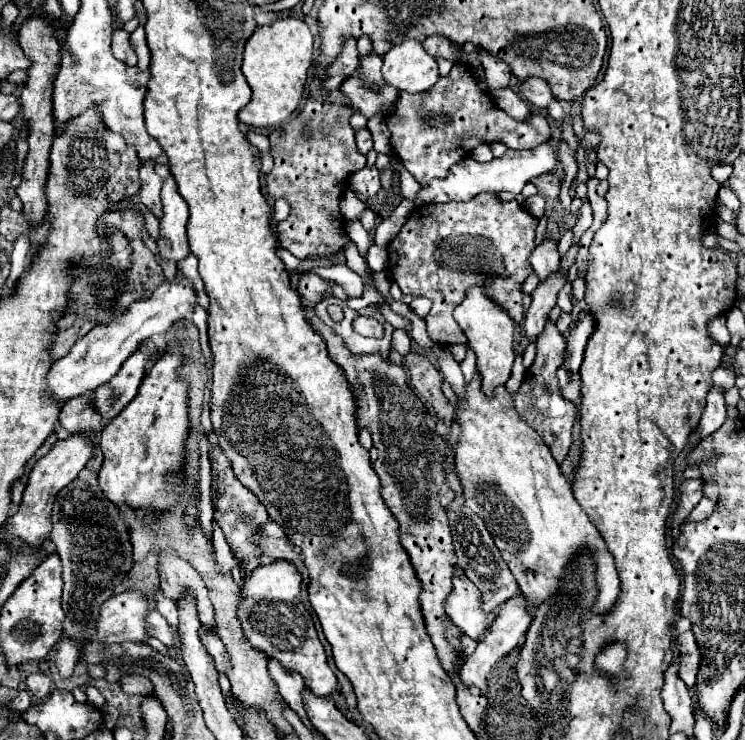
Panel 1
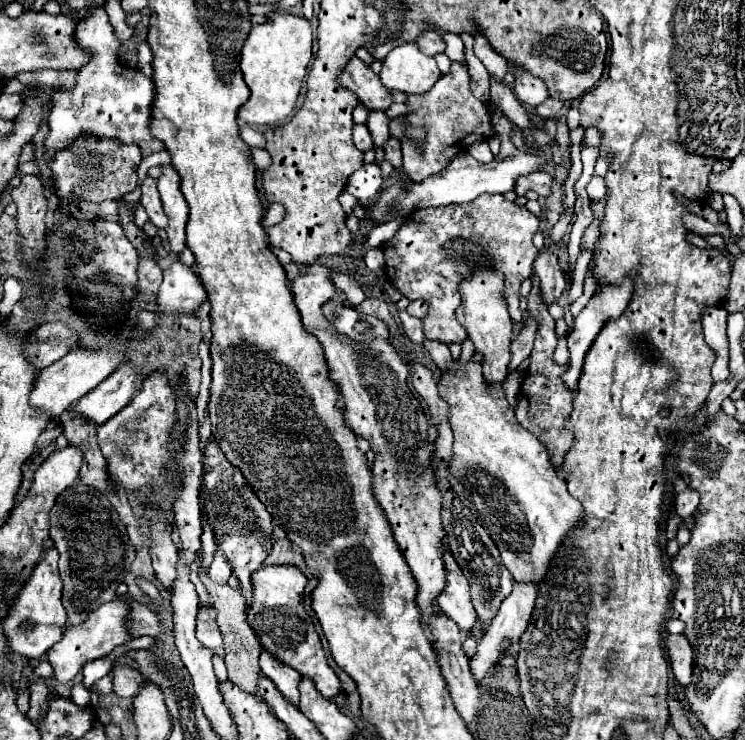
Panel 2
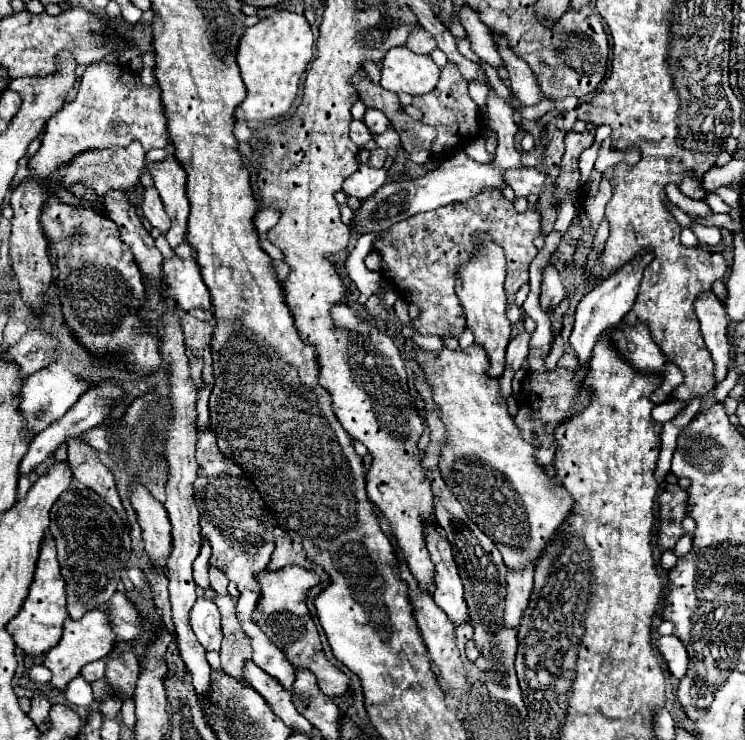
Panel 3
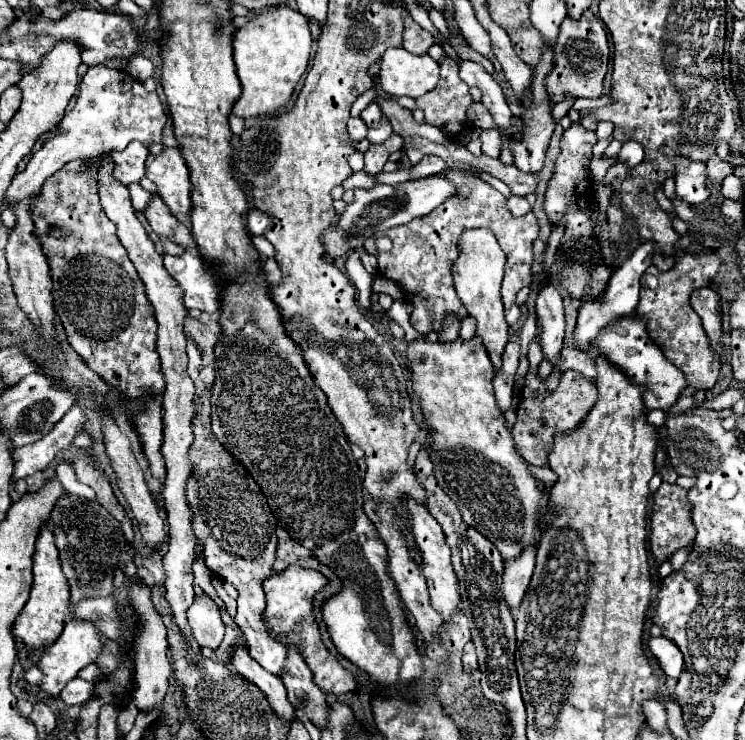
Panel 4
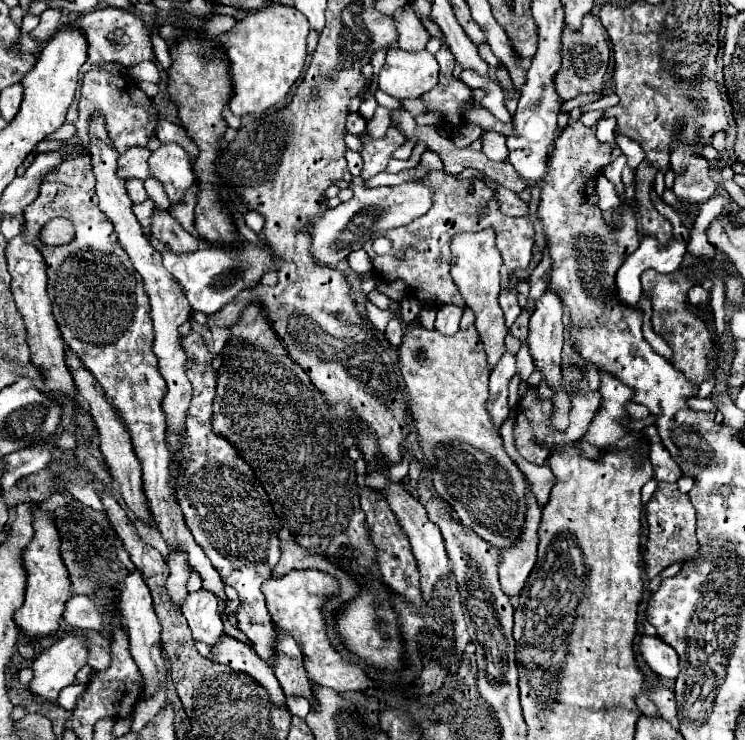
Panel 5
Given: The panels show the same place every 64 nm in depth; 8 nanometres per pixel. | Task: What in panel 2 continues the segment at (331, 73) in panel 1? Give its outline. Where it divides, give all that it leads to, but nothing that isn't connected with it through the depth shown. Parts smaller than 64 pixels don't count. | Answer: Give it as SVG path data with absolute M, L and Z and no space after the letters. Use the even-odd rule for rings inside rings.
M352 56L342 74L338 74L338 84L356 92L368 110L386 110L392 104L390 92L380 84L380 78L356 56Z

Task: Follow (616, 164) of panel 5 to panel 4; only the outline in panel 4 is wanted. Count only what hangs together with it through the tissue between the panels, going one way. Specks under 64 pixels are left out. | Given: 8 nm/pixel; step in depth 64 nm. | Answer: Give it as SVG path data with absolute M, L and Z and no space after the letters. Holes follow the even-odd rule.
M618 162L618 164L614 164L614 166L610 166L608 168L608 172L606 172L604 183L609 183L614 180L614 178L620 178L620 180L624 180L628 175L628 166L626 164L622 164L622 162Z

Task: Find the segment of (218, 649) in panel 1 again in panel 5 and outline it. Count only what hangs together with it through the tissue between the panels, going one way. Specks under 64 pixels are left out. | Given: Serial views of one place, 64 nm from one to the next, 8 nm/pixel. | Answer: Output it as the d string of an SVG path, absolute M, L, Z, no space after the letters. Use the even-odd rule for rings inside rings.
M208 590L192 592L182 606L182 614L188 620L194 640L204 642L210 648L220 642L224 626L218 614L218 602L214 594L208 594Z

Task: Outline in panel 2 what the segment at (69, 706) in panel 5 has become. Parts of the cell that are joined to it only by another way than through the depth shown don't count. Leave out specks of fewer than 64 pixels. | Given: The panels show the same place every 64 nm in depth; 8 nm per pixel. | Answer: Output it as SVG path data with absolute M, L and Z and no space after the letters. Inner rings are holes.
M76 684L76 686L71 689L70 698L80 707L88 707L91 701L89 689L84 688L82 684Z

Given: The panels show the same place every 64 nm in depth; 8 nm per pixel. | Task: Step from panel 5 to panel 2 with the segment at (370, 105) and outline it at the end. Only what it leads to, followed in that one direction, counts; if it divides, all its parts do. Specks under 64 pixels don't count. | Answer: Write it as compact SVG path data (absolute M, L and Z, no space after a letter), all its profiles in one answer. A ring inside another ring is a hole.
M370 112L368 116L368 122L366 122L370 134L372 134L372 140L374 140L374 146L378 148L384 148L384 144L388 142L390 138L390 132L388 132L388 116L384 112Z

